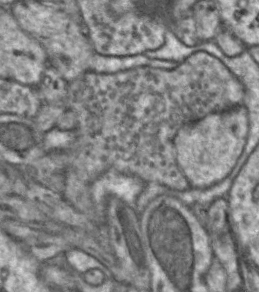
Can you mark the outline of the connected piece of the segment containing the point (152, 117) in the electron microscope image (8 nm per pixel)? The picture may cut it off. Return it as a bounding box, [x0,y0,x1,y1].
[21,52,243,195]

